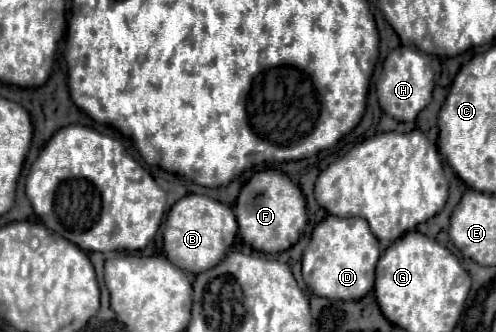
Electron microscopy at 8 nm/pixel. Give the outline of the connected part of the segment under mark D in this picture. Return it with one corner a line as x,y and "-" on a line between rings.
324,218
312,232
302,256
304,282
316,296
330,300
360,300
374,286
374,266
380,258
380,244
364,218

